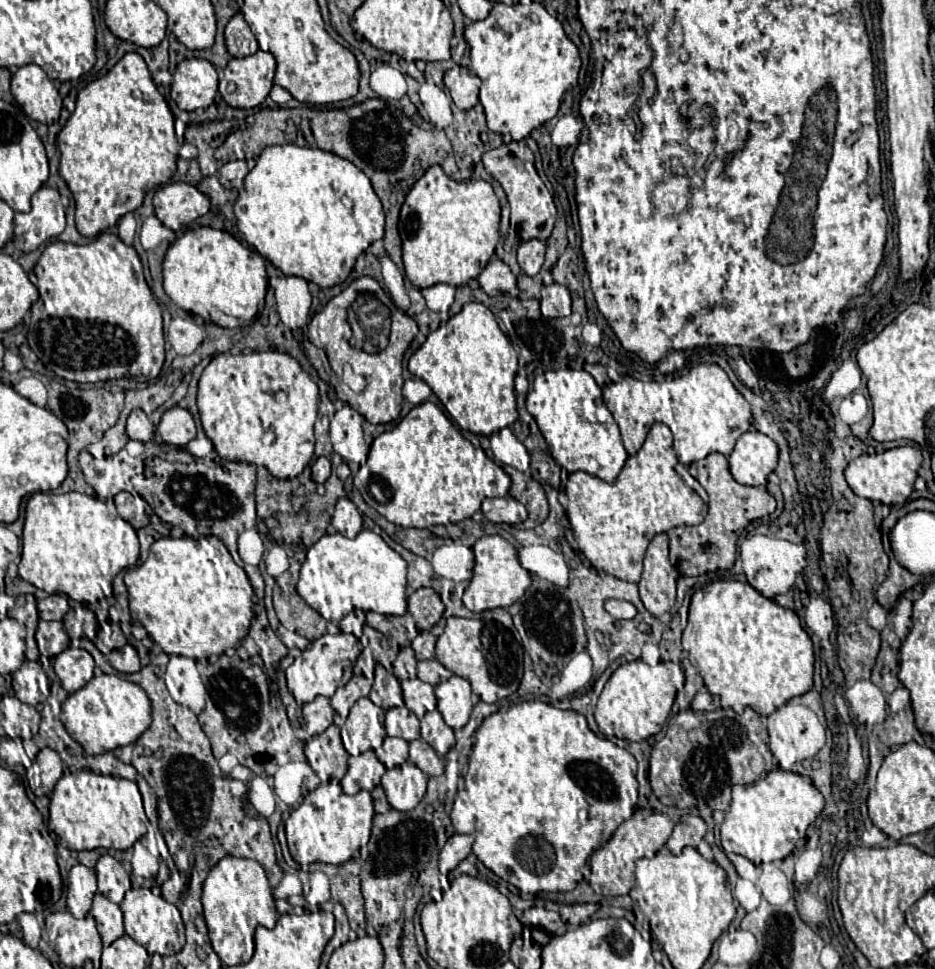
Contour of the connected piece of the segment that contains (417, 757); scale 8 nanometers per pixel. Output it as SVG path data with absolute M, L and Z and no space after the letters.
M413 740L409 744L409 760L423 770L425 776L441 776L445 772L443 760L425 740Z

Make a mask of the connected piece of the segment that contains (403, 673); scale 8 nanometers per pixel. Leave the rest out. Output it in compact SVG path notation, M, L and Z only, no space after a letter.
M411 646L403 648L392 666L393 673L399 680L415 678L415 676L417 676L417 658L415 657L413 648L411 648Z

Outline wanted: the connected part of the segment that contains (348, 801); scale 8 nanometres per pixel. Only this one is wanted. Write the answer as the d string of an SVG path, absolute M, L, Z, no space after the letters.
M337 782L321 784L309 792L301 806L291 812L285 822L287 844L293 860L301 866L313 862L341 864L351 860L351 856L365 846L371 837L371 820L375 815L373 798L367 790L347 796Z

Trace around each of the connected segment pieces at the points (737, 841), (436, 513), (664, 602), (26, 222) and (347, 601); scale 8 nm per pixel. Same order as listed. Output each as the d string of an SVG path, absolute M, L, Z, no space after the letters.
M774 757L773 769L765 778L747 786L733 786L731 808L721 824L721 846L727 854L745 856L759 865L783 860L793 852L825 804L823 794L811 780L812 762L813 758L801 760L790 770L783 770Z
M423 402L423 404L415 406L393 430L379 434L379 436L373 440L373 444L371 444L371 452L369 452L369 458L367 458L367 466L369 466L369 472L371 472L369 480L361 480L359 486L355 486L355 488L361 492L363 500L365 500L371 508L375 508L375 510L377 510L381 516L385 516L389 522L399 524L399 526L403 526L403 528L429 528L429 526L435 526L435 524L461 522L461 520L465 520L465 518L471 518L471 516L481 508L483 498L489 498L489 496L505 496L505 494L509 492L509 488L511 488L511 478L509 478L509 474L507 474L501 466L497 466L491 458L487 458L487 454L485 454L481 448L475 448L467 438L463 438L461 432L459 432L459 430L451 424L451 420L443 414L443 410L437 408L433 402Z
M657 534L645 554L643 574L639 580L639 596L645 608L659 618L675 604L675 582L679 574L669 562L667 534Z
M43 186L31 198L31 212L15 214L15 248L33 252L65 230L65 208L55 188Z
M361 530L353 540L343 534L325 534L325 538L317 540L307 552L297 592L315 612L335 624L355 608L401 616L407 612L405 574L407 562L391 550L379 534Z

